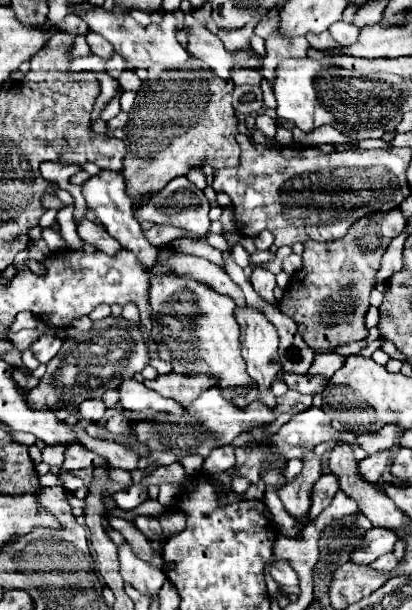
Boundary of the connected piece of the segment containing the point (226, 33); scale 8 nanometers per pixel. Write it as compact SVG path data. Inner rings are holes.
M248 22L244 28L238 30L220 30L218 38L224 42L228 52L240 52L250 48L250 38L254 34L254 22Z

